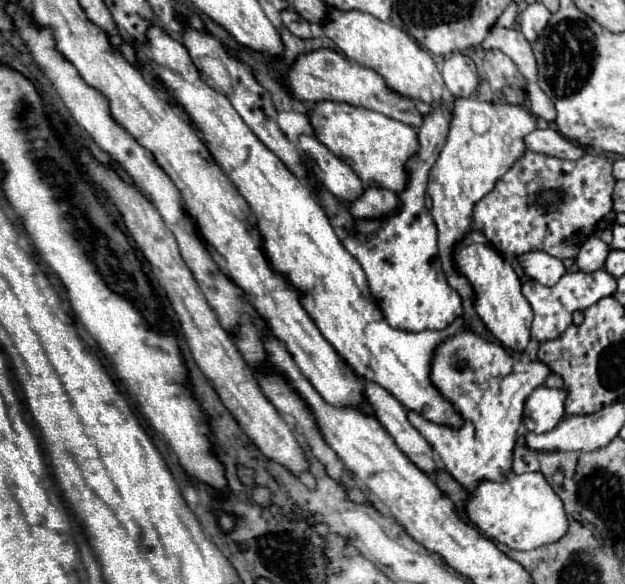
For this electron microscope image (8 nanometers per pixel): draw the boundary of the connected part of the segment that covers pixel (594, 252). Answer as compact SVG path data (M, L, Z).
M590 236L582 246L576 256L576 264L582 272L596 272L604 268L604 260L608 258L608 244L604 244L600 238Z

